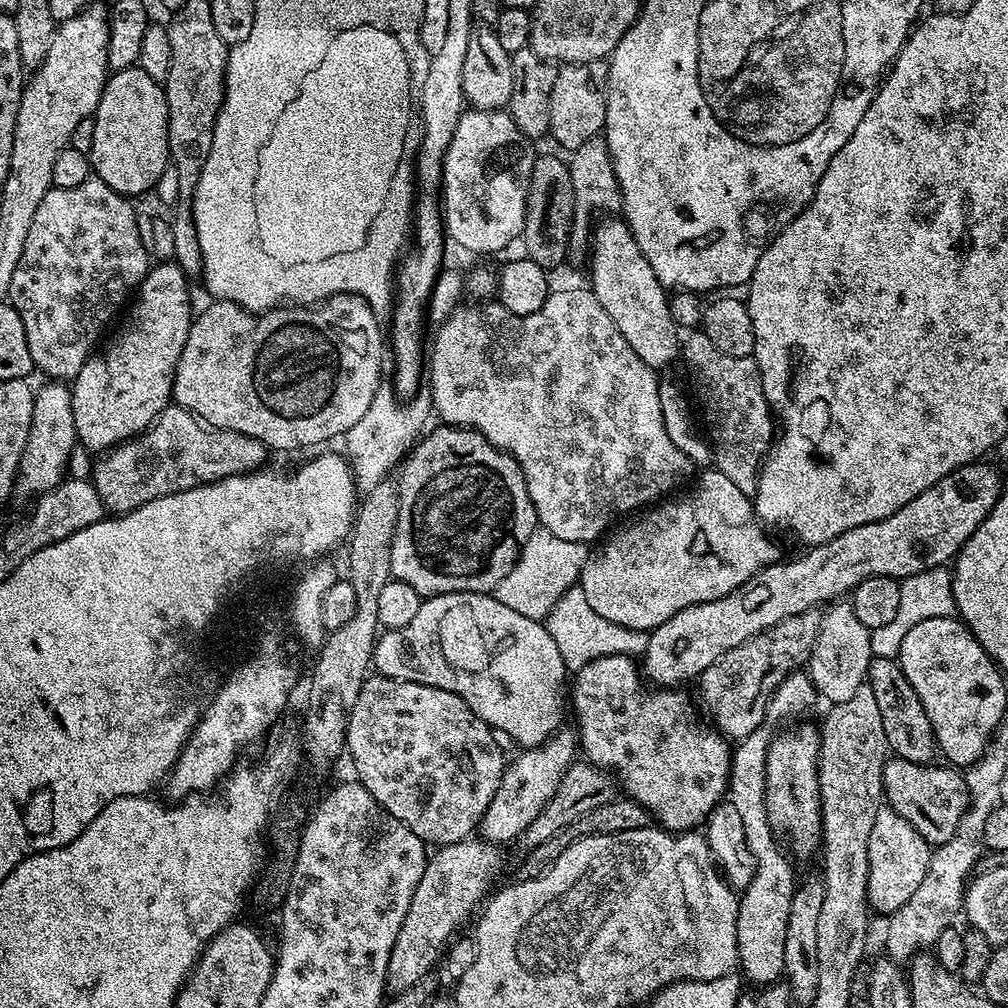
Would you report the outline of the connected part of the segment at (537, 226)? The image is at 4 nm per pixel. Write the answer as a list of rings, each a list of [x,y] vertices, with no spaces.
[[[537,155],[526,172],[526,191],[528,197],[522,245],[528,251],[525,252],[527,259],[538,262],[538,266],[545,270],[553,270],[564,259],[569,259],[568,235],[572,232],[576,210],[574,186],[570,182],[565,157]]]

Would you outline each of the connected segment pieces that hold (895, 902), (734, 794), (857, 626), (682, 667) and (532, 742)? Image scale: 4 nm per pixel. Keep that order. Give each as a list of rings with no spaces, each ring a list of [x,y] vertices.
[[[881,806],[878,810],[878,818],[874,818],[874,827],[870,830],[870,846],[868,847],[868,902],[873,909],[876,908],[883,914],[891,914],[898,911],[899,908],[910,899],[910,894],[914,894],[914,890],[918,890],[922,878],[926,878],[926,870],[930,866],[930,858],[932,857],[933,845],[926,842],[926,838],[922,838],[922,834],[918,834],[918,830],[914,830],[914,826],[910,826],[910,822],[906,822],[906,818],[902,818],[902,814],[898,814],[887,806]]]
[[[765,726],[754,730],[745,740],[739,741],[732,748],[732,769],[728,772],[727,803],[733,804],[746,829],[746,844],[750,846],[750,854],[754,854],[756,869],[750,886],[744,888],[738,896],[738,968],[743,979],[752,986],[775,984],[784,976],[784,959],[786,958],[786,922],[790,922],[790,902],[794,902],[794,894],[798,887],[796,872],[792,869],[793,857],[782,847],[781,841],[770,826],[770,818],[766,812],[766,758],[768,747],[772,745],[774,732]]]
[[[833,603],[821,617],[818,638],[806,665],[808,677],[814,682],[817,693],[823,699],[825,696],[829,705],[846,702],[852,695],[858,694],[860,688],[865,687],[872,658],[870,629],[862,626],[851,603]]]
[[[988,462],[963,464],[962,467],[954,469],[950,474],[946,474],[946,478],[934,482],[930,490],[922,490],[918,498],[906,502],[902,510],[890,514],[890,518],[870,522],[866,526],[854,526],[854,530],[846,530],[846,534],[838,534],[838,538],[830,542],[809,547],[805,551],[808,553],[797,560],[784,558],[762,568],[758,574],[754,574],[754,578],[750,578],[722,598],[686,606],[686,610],[678,610],[678,614],[674,614],[648,633],[648,645],[642,657],[643,675],[649,681],[652,679],[651,683],[656,686],[684,686],[687,680],[695,681],[699,678],[716,660],[721,660],[726,653],[734,650],[734,646],[742,646],[742,642],[762,634],[762,630],[770,630],[770,626],[778,626],[778,622],[786,618],[794,618],[794,614],[811,612],[819,609],[819,604],[828,606],[847,597],[866,578],[893,576],[898,581],[904,581],[910,575],[920,574],[934,567],[951,565],[970,538],[970,534],[978,530],[978,526],[988,517],[996,501],[1000,499],[1000,472],[984,463]]]
[[[451,592],[441,596],[427,597],[421,603],[418,614],[414,614],[414,618],[410,622],[406,622],[406,626],[389,628],[377,635],[370,664],[379,675],[386,678],[394,678],[402,682],[422,682],[426,686],[438,686],[438,690],[450,690],[454,694],[458,694],[464,699],[466,706],[470,706],[470,710],[474,710],[474,714],[478,714],[478,718],[482,718],[488,723],[489,728],[500,734],[505,732],[514,743],[520,744],[521,749],[536,748],[539,744],[547,742],[552,737],[552,733],[561,727],[560,719],[564,716],[564,708],[566,712],[566,680],[564,684],[566,669],[562,654],[558,650],[558,642],[554,642],[554,638],[541,621],[526,618],[525,615],[510,610],[509,606],[504,606],[502,602],[487,592]]]

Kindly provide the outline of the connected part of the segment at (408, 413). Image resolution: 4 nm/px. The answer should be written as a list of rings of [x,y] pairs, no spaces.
[[[382,382],[370,401],[369,409],[362,414],[362,419],[356,422],[344,435],[346,442],[345,457],[352,469],[352,479],[359,495],[369,493],[379,482],[389,477],[392,471],[403,461],[404,456],[415,447],[421,437],[421,431],[416,431],[415,401],[400,401],[392,389],[391,383]]]

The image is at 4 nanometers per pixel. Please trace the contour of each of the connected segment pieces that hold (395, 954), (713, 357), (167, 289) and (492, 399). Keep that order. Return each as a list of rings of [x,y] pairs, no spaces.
[[[469,838],[437,847],[429,855],[422,882],[418,882],[418,890],[414,890],[414,898],[410,898],[410,910],[406,910],[402,930],[398,930],[398,938],[394,938],[394,950],[390,950],[387,987],[393,993],[408,991],[423,976],[429,975],[435,964],[437,967],[441,963],[450,941],[457,935],[456,927],[472,911],[475,913],[485,899],[488,880],[500,868],[500,852],[497,845],[483,838]]]
[[[692,330],[682,340],[682,364],[683,360],[696,391],[695,403],[698,408],[700,403],[704,411],[702,424],[710,441],[715,471],[726,474],[726,478],[730,478],[730,482],[749,498],[755,497],[761,467],[774,443],[772,408],[762,390],[762,378],[755,359],[752,356],[728,356],[710,342],[704,331]]]
[[[167,263],[149,267],[116,337],[104,352],[89,356],[71,381],[76,439],[79,447],[89,453],[103,454],[141,435],[172,400],[172,383],[178,358],[182,358],[182,346],[186,346],[186,334],[190,334],[194,308],[188,297],[189,279],[176,263]]]
[[[587,287],[549,291],[546,302],[542,302],[542,307],[534,310],[534,314],[525,316],[510,314],[510,310],[506,310],[506,306],[498,302],[464,302],[457,306],[435,331],[436,337],[433,340],[431,337],[430,355],[426,360],[426,384],[427,387],[428,384],[432,387],[432,404],[436,407],[437,414],[441,416],[439,419],[454,428],[472,428],[487,438],[493,447],[517,460],[525,476],[526,490],[530,494],[530,502],[534,504],[536,519],[541,529],[568,542],[587,545],[590,540],[599,541],[609,531],[608,523],[615,516],[620,516],[623,512],[635,513],[675,493],[679,489],[676,487],[688,475],[689,477],[693,475],[692,461],[686,458],[686,454],[682,454],[682,450],[678,450],[678,446],[674,446],[674,442],[670,442],[670,434],[666,434],[666,422],[662,422],[660,401],[661,381],[656,380],[657,373],[650,366],[646,366],[646,362],[642,362],[638,354],[634,354],[630,342],[622,338],[618,326],[614,326],[606,310],[602,310],[602,302],[598,302],[598,298]]]

